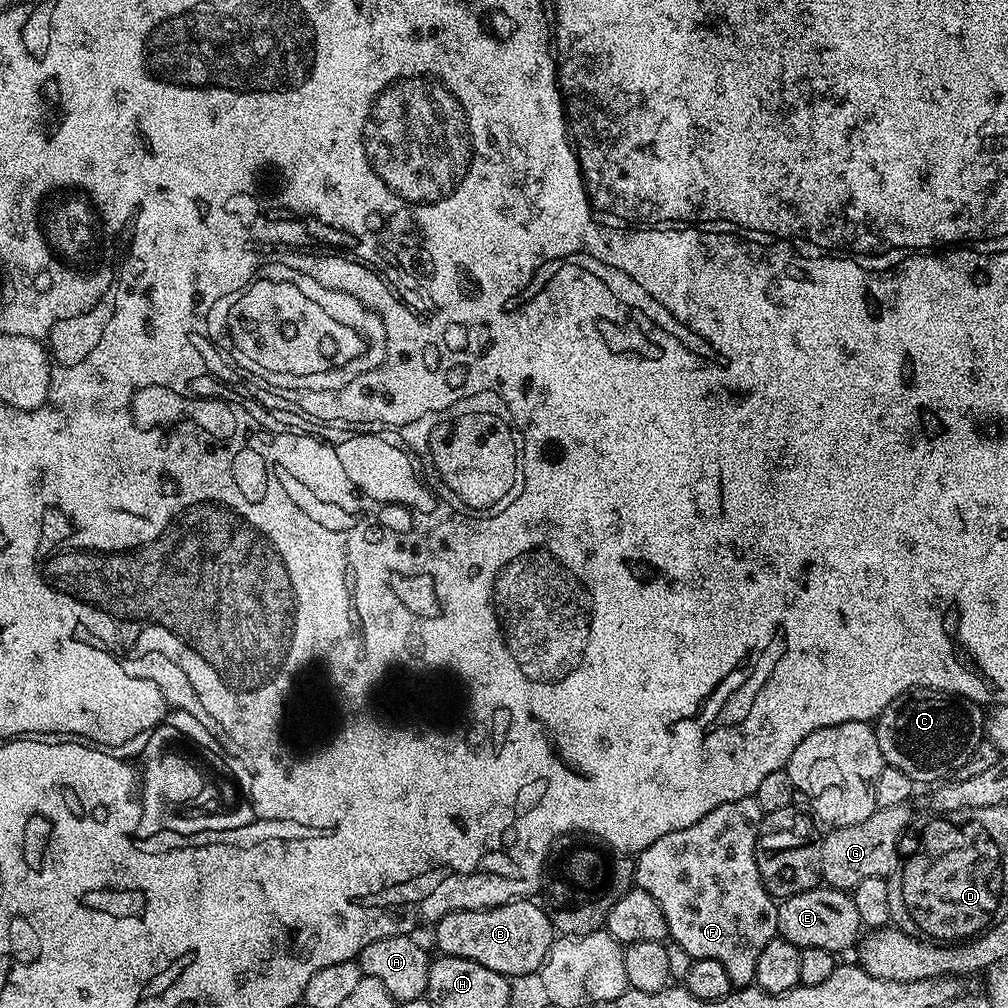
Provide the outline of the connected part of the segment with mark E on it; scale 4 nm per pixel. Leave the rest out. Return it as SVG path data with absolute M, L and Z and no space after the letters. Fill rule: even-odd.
M821 886L802 894L785 896L777 903L776 909L779 939L790 942L795 948L817 948L841 954L852 943L852 947L857 943L862 932L858 909L854 906L851 895L839 888Z

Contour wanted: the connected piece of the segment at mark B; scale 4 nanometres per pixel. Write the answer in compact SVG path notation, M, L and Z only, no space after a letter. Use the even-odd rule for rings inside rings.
M517 898L508 904L499 904L493 908L464 908L460 912L448 912L441 920L435 921L436 944L445 956L454 958L470 958L470 962L479 962L498 974L509 978L528 976L539 973L546 954L550 950L554 939L554 929L547 911L532 904L531 899Z

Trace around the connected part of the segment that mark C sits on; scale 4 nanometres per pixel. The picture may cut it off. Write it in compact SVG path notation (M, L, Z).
M913 690L899 696L874 721L878 750L882 750L885 765L902 770L917 785L935 785L944 782L964 765L966 758L974 754L974 750L985 739L984 722L986 712L975 700L965 700L963 696L949 696L946 692L931 690Z

